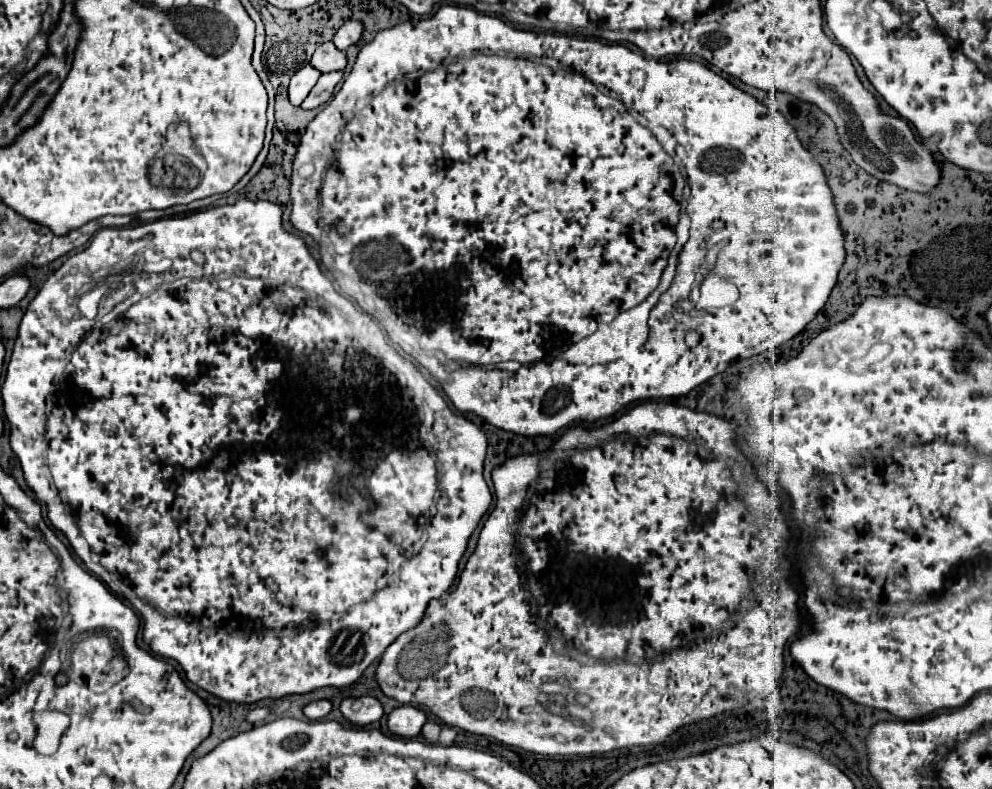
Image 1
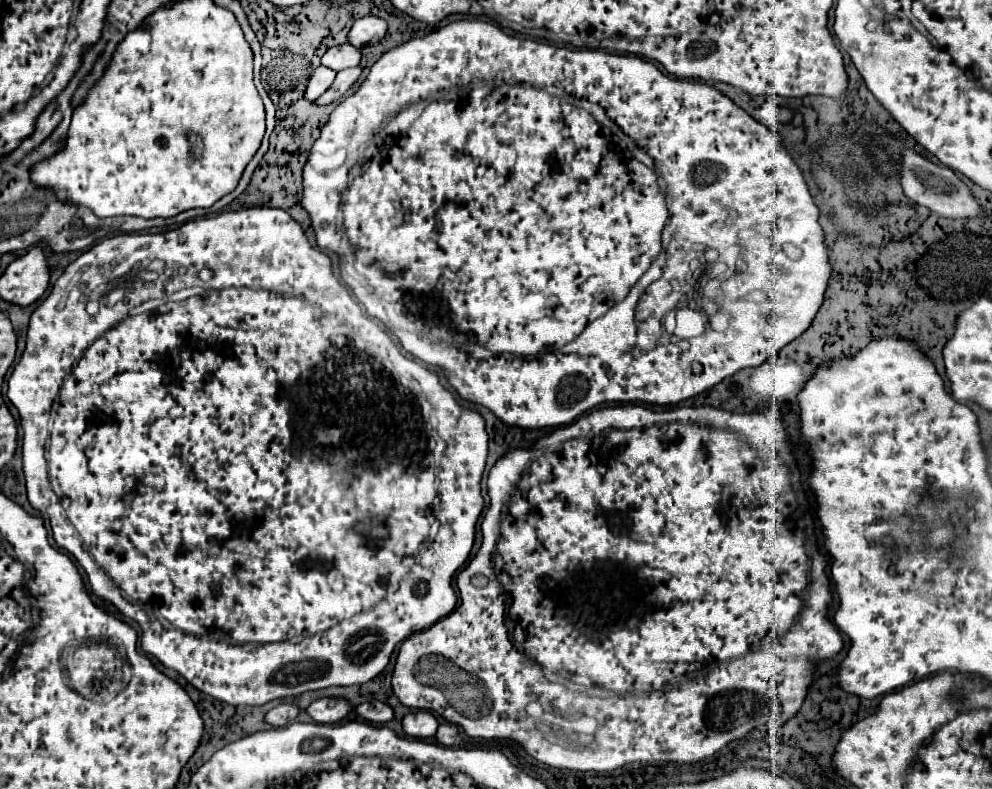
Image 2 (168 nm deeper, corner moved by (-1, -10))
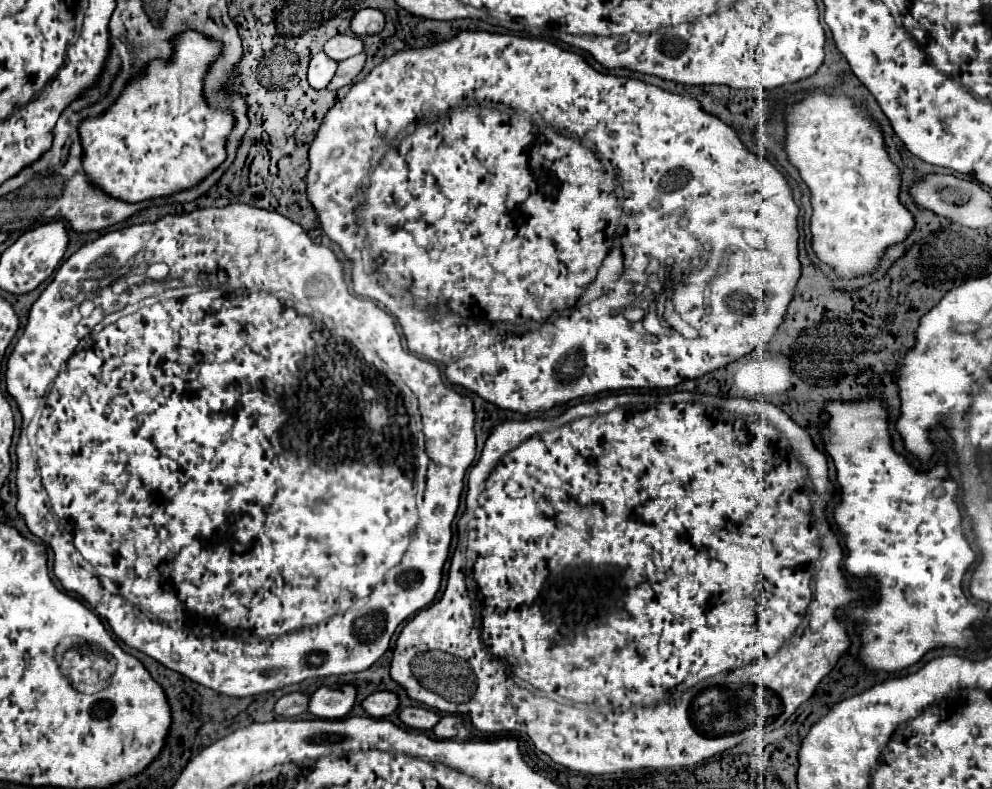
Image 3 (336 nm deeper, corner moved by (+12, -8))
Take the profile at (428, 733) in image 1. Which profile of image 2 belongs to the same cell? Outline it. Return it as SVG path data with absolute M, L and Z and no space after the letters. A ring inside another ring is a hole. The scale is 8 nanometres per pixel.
M441 724L435 734L435 740L441 746L451 746L455 742L455 736L457 736L457 728L453 724Z

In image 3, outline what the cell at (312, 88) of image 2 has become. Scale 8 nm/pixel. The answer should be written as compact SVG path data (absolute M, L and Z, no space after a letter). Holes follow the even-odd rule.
M318 52L312 62L310 62L310 68L308 68L308 82L314 90L322 90L330 84L330 80L334 78L336 74L336 68L338 68L338 62L332 60L328 54L324 52Z

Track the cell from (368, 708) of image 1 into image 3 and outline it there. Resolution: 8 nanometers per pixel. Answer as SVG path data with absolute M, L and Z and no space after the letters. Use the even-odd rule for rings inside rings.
M382 690L382 692L374 692L370 694L362 706L364 710L374 716L374 718L386 718L390 716L392 712L396 712L400 700L398 700L398 694L396 692L388 692L388 690Z

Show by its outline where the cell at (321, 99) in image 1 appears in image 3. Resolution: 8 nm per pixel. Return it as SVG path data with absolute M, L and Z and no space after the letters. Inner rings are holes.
M364 52L352 56L352 58L348 58L348 60L342 60L342 62L338 64L338 72L336 72L336 76L332 78L328 90L338 90L338 88L342 88L342 86L352 84L352 80L362 72L364 64L366 64L366 54L364 54Z

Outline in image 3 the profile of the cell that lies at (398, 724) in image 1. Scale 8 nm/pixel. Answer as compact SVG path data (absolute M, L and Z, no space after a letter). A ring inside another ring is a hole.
M410 706L400 710L400 720L412 730L432 730L440 722L440 714L422 706Z

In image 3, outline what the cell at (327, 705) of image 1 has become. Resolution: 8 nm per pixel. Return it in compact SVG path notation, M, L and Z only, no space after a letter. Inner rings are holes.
M332 684L318 688L310 698L310 714L318 718L344 718L356 702L354 684Z

